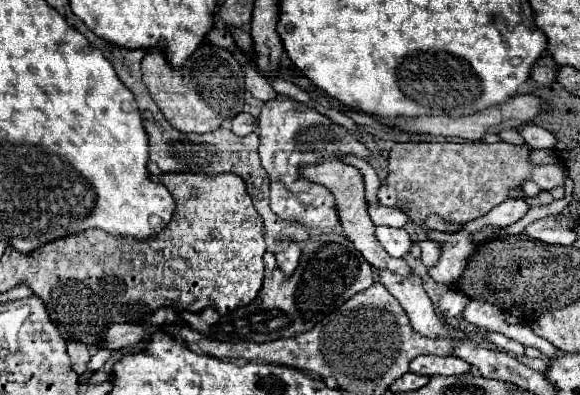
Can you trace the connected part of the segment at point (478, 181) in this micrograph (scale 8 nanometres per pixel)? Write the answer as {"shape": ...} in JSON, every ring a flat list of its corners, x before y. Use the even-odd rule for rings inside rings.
{"shape":[[395,143,389,151,389,175,387,183,379,189,379,201,389,207,399,207,409,219,415,223,415,227,425,229,425,219,431,215,439,215,441,219,463,225,467,221,473,221,485,213,489,213,493,207,503,203,509,197,509,191,515,187,523,187,525,181,535,181,541,189,553,189,555,185,563,185,563,171,557,165,533,165,531,153,527,145,513,145,513,143]]}

